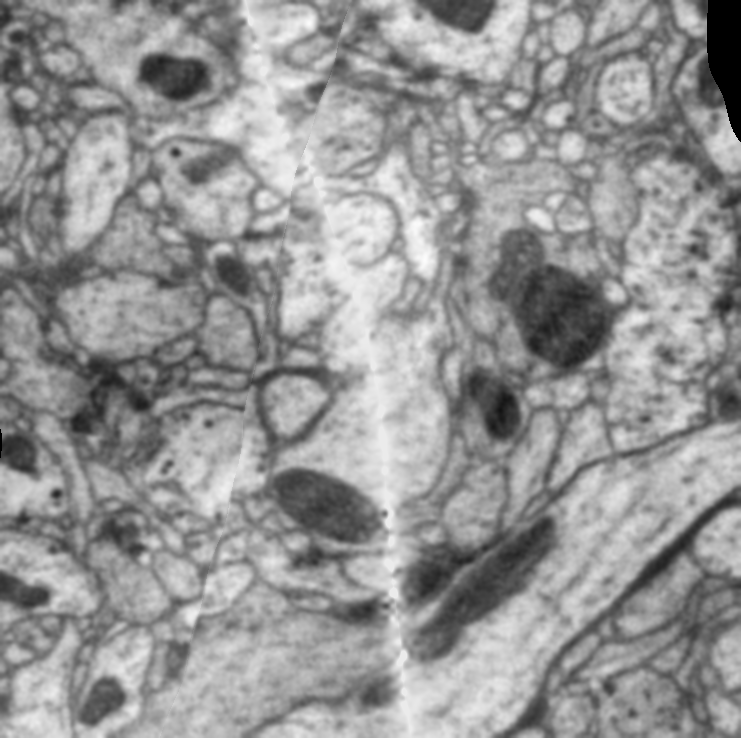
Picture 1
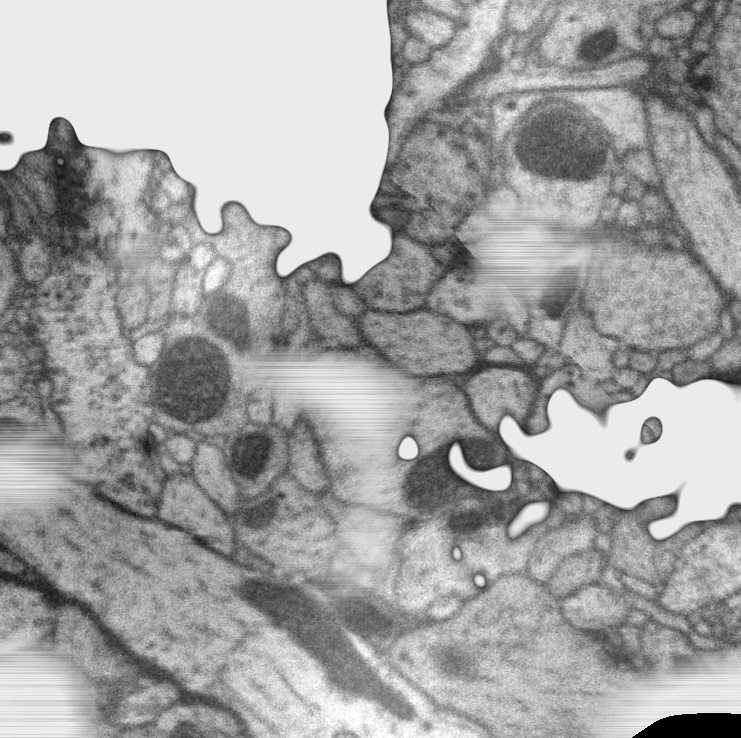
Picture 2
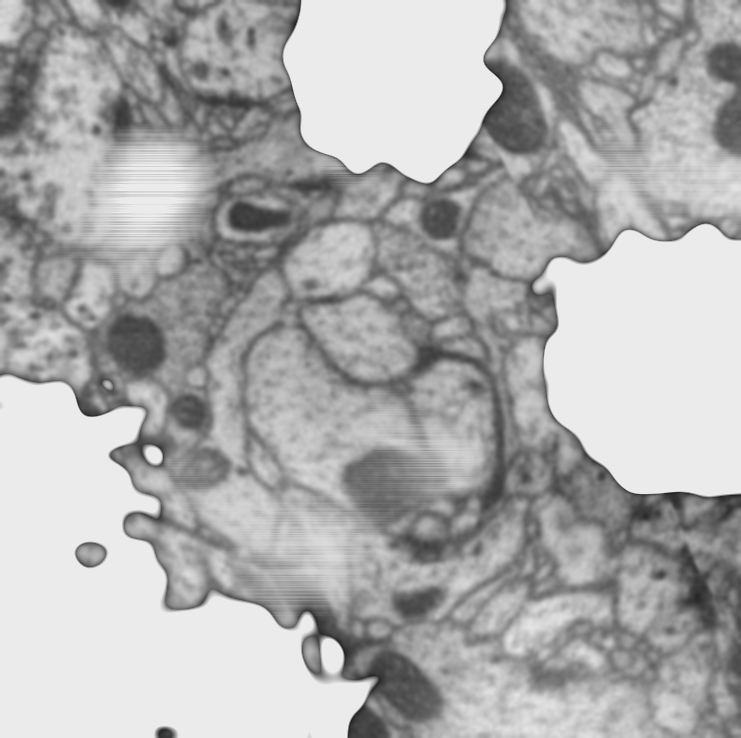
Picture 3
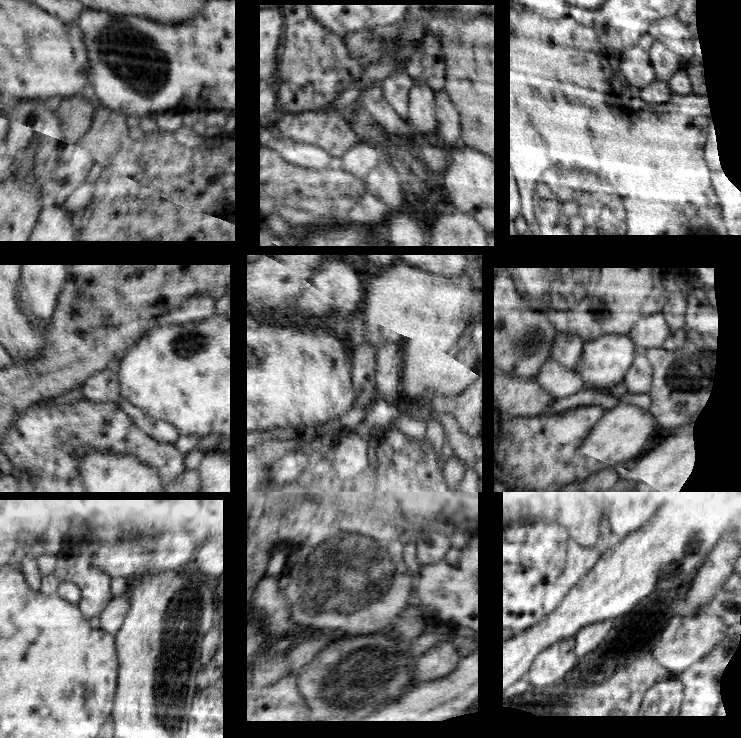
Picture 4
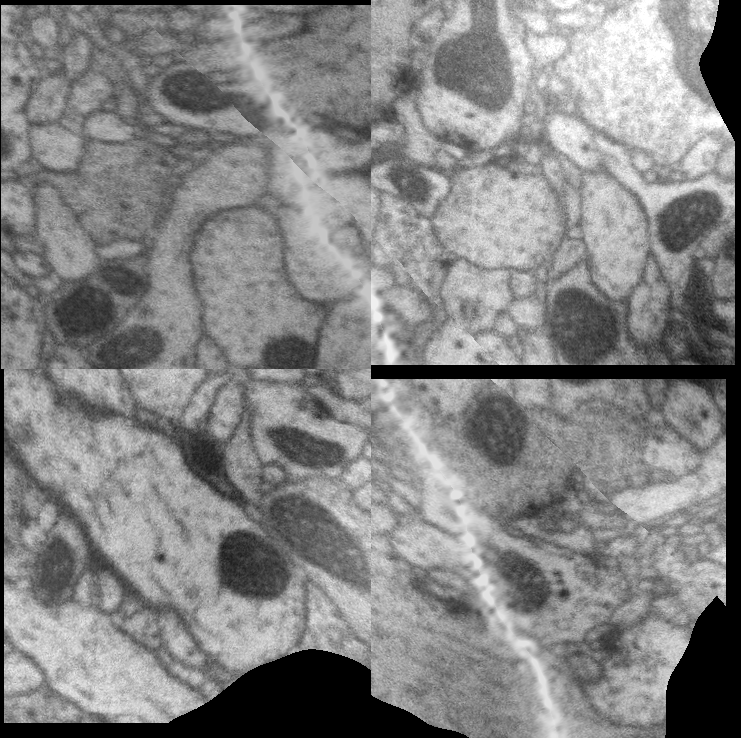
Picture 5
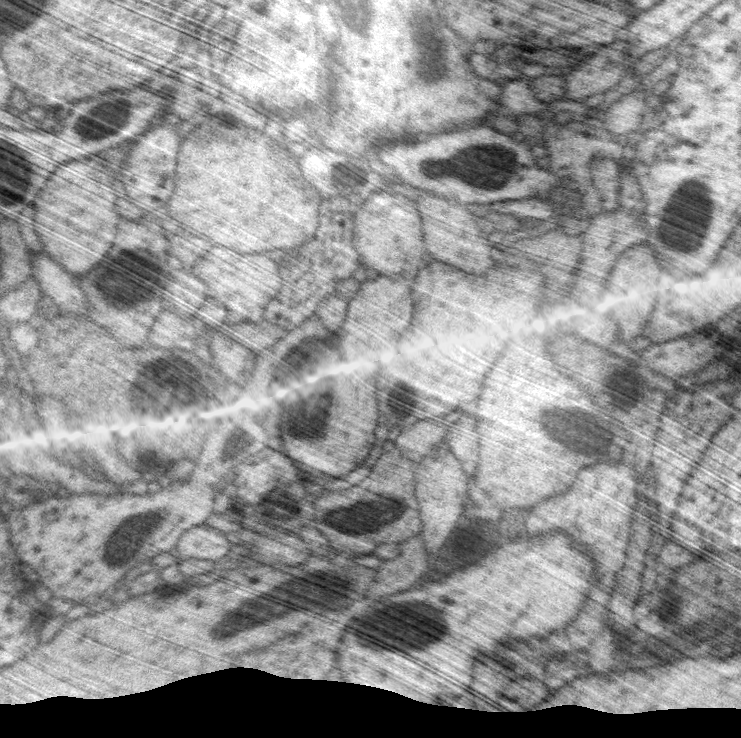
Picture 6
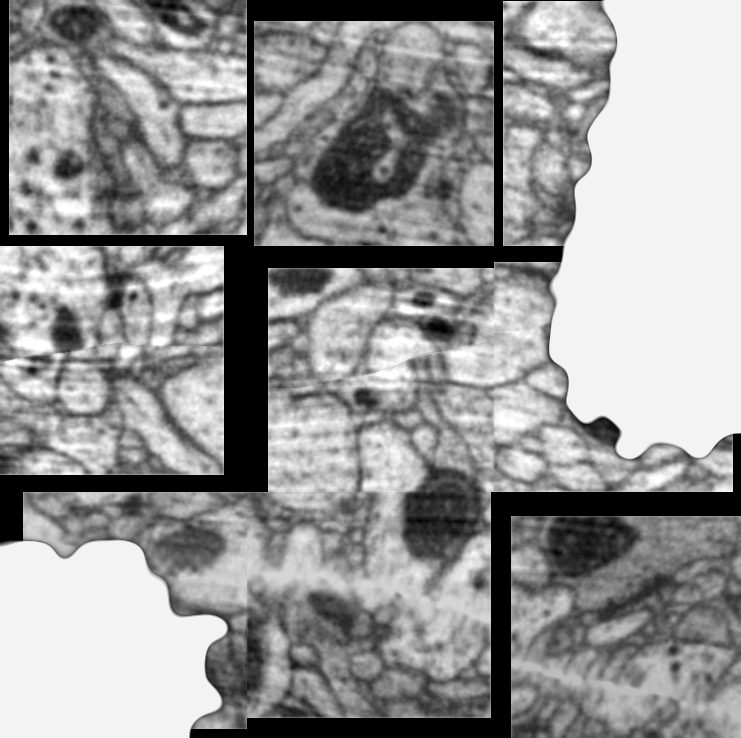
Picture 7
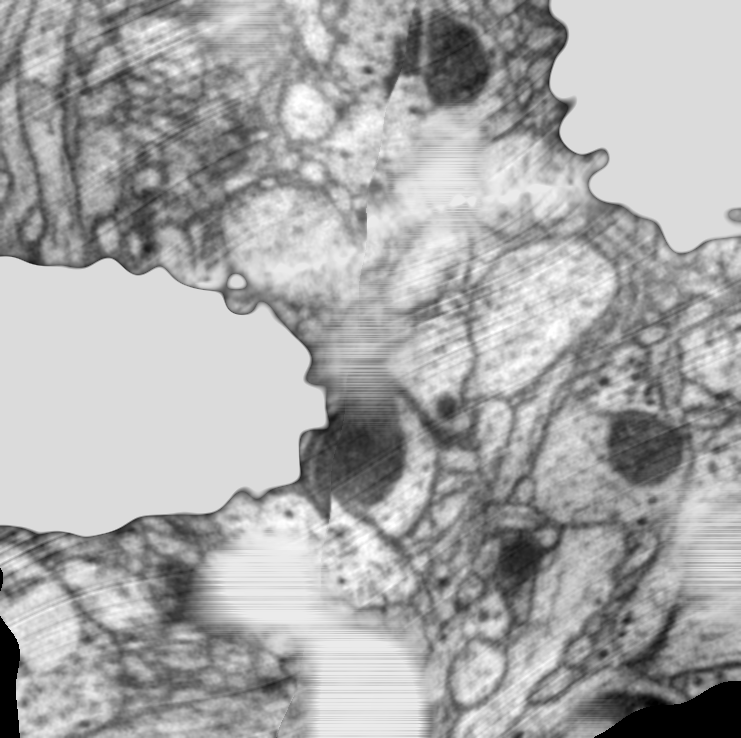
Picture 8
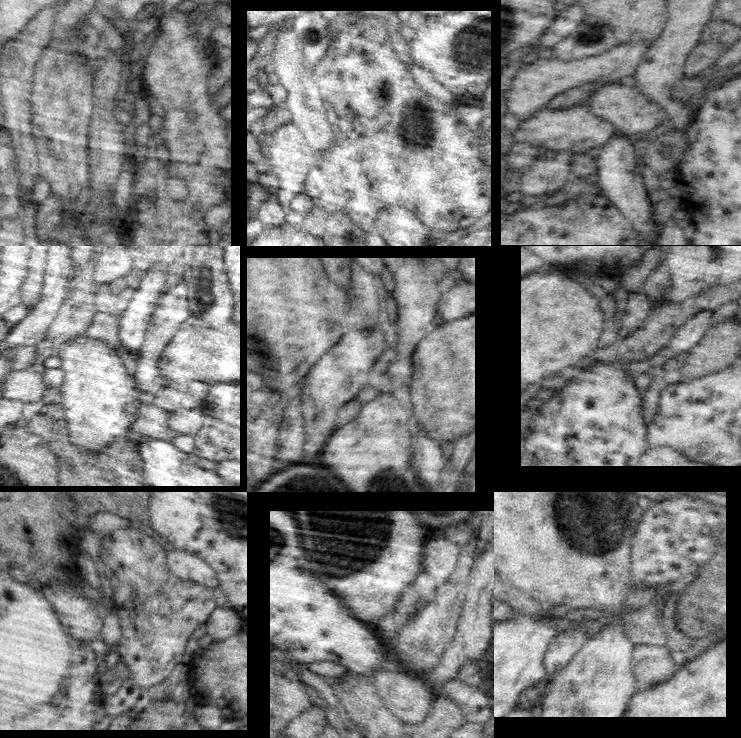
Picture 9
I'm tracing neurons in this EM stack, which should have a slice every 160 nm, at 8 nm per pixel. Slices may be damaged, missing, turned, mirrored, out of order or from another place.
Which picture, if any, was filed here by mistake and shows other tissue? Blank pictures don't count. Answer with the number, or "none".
4

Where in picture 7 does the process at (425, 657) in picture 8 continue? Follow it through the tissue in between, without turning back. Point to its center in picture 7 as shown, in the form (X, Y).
(395, 683)

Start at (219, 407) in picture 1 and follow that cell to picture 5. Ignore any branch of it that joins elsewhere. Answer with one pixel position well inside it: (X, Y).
(459, 355)

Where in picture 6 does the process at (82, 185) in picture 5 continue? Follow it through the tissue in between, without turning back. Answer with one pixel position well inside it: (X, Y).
(556, 251)

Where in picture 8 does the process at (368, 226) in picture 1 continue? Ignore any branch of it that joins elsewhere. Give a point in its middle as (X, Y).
(439, 261)

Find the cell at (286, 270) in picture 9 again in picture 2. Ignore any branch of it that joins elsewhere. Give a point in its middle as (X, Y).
(652, 301)

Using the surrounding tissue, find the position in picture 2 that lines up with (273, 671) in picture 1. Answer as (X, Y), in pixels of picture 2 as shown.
(499, 691)

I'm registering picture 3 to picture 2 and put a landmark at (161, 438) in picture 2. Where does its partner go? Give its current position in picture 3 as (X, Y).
(107, 402)

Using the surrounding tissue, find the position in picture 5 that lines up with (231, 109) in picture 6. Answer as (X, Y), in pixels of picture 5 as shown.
(503, 142)

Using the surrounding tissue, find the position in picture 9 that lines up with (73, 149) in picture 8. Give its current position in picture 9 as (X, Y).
(84, 168)

